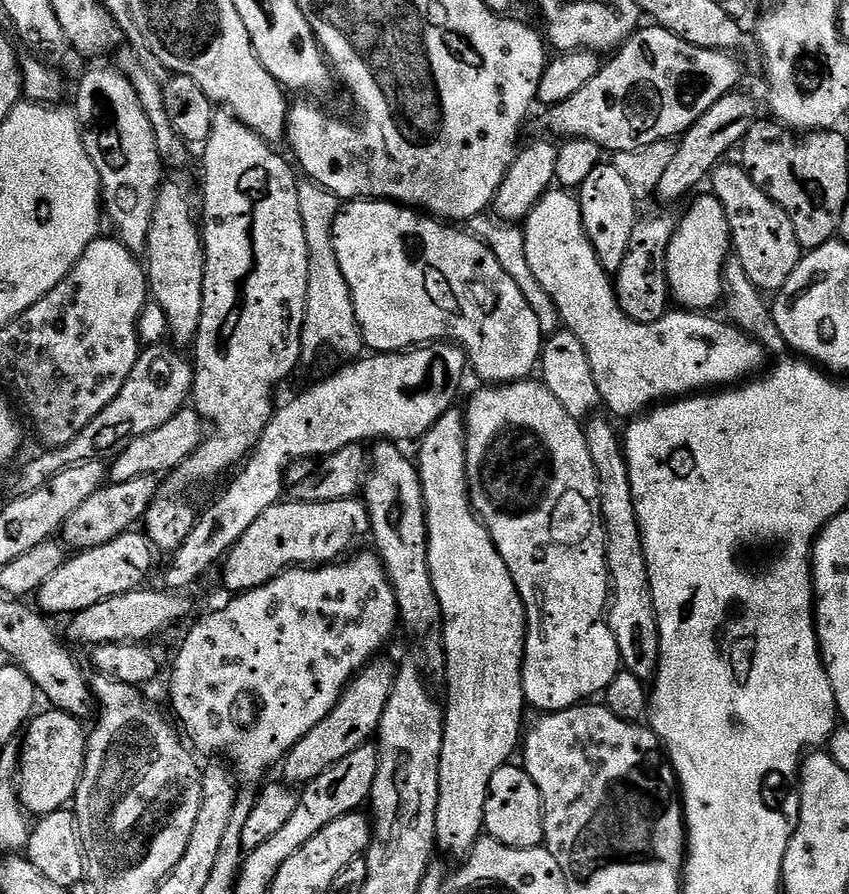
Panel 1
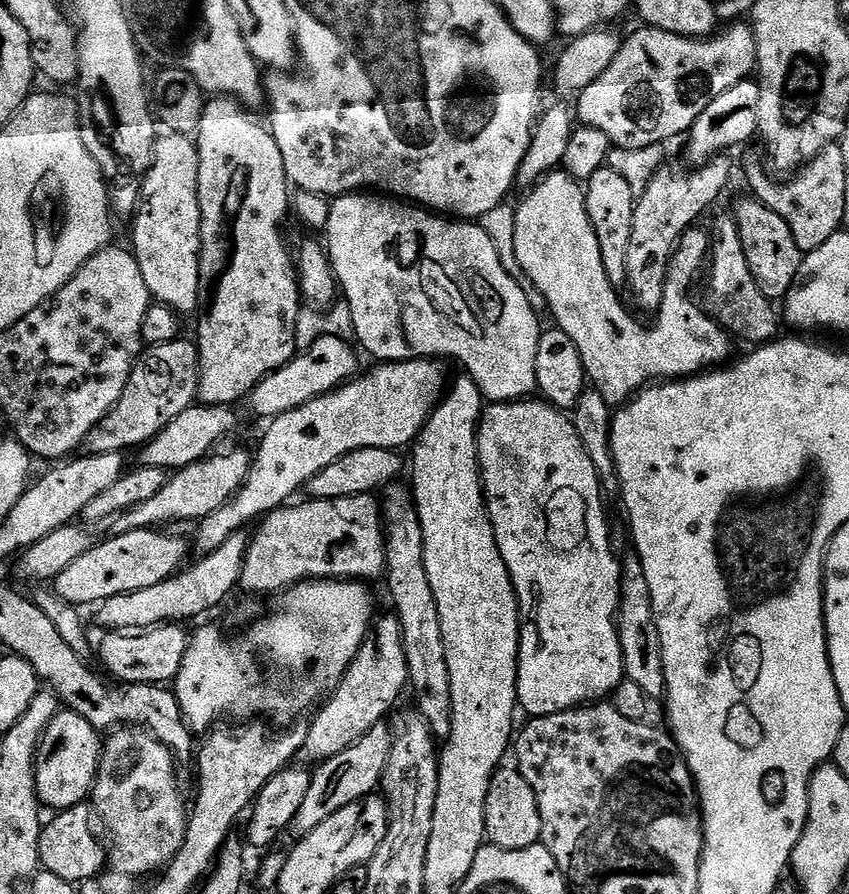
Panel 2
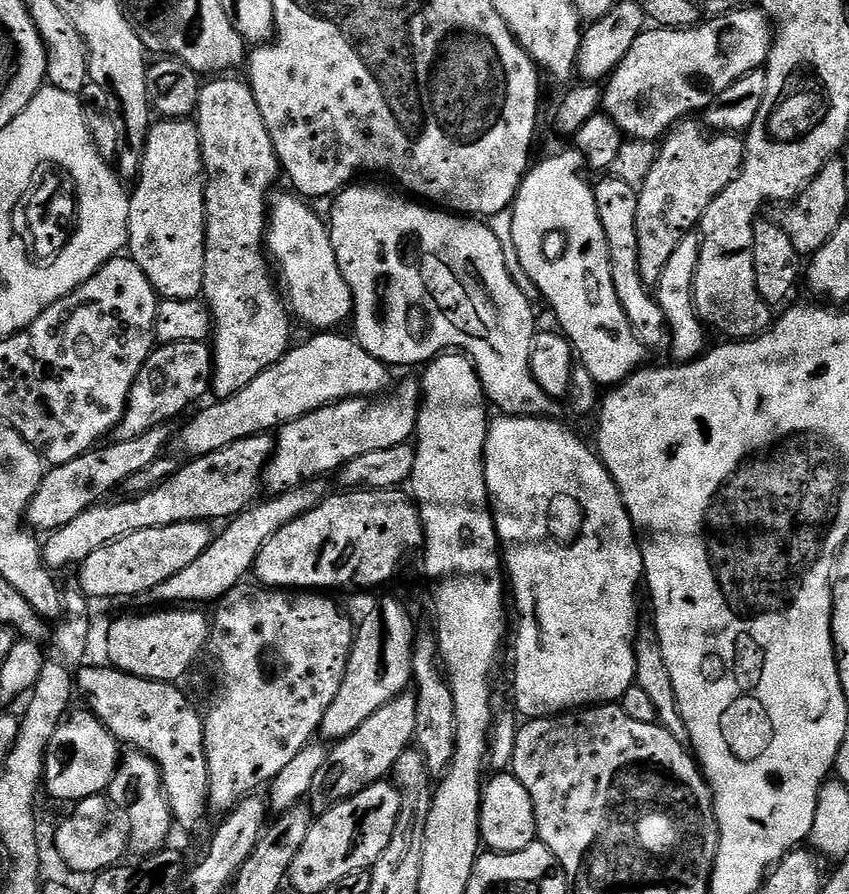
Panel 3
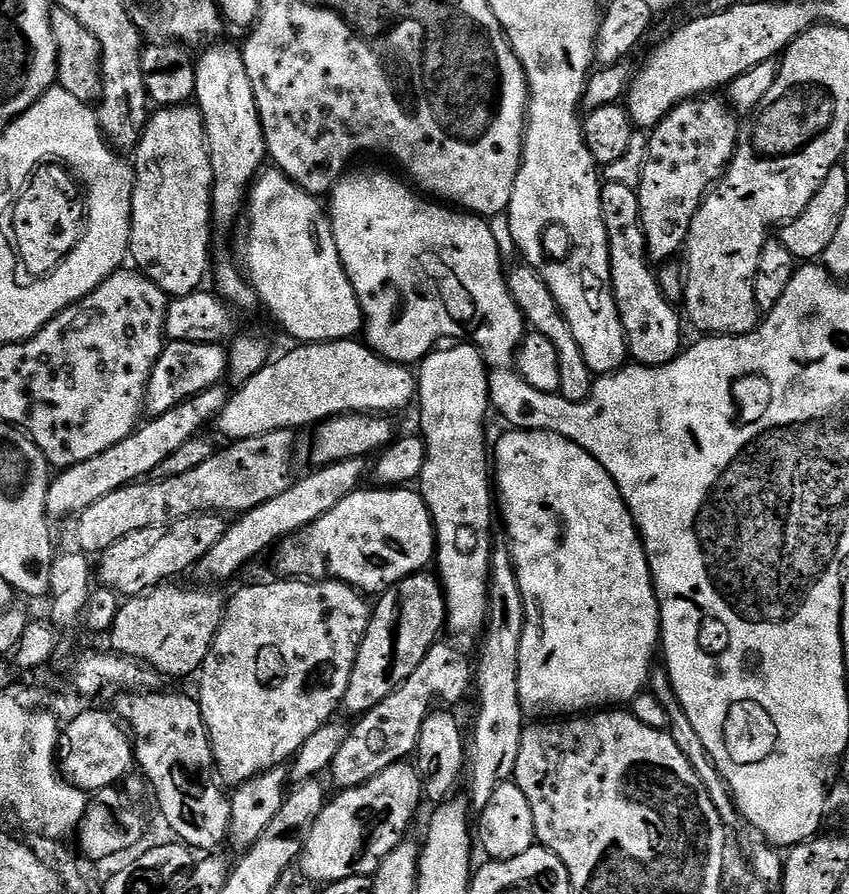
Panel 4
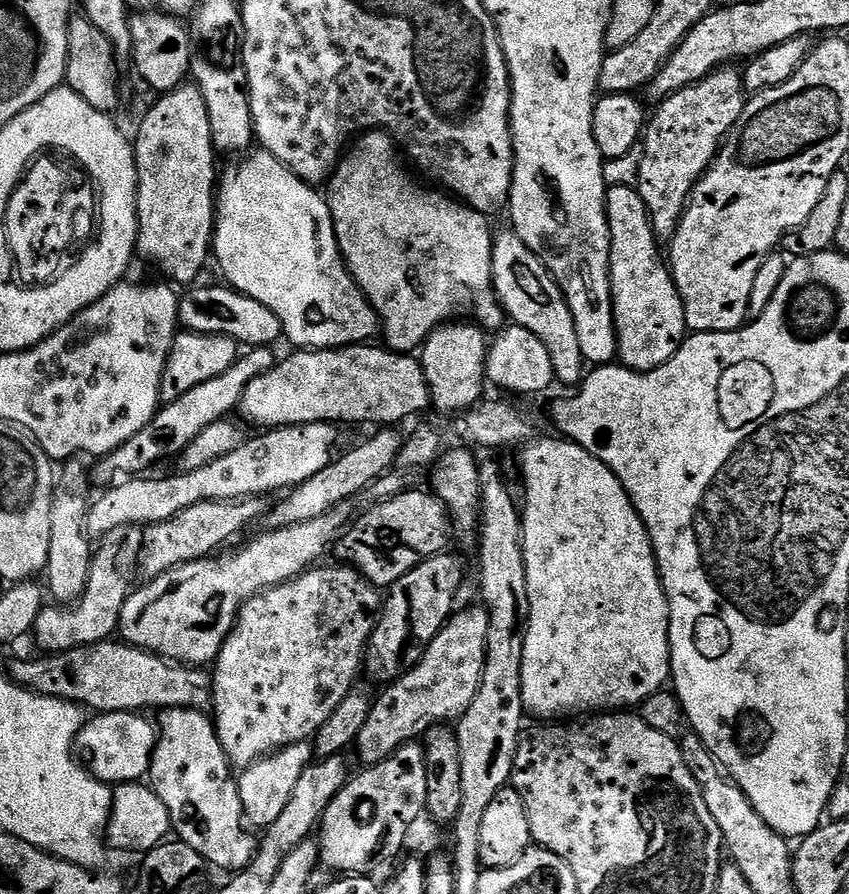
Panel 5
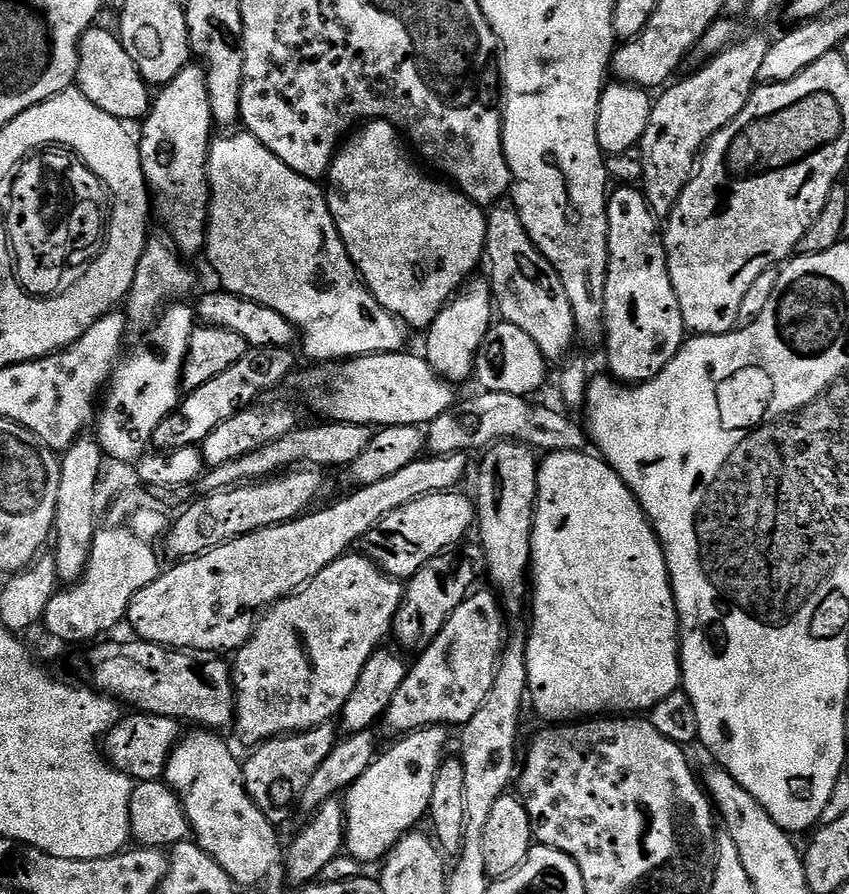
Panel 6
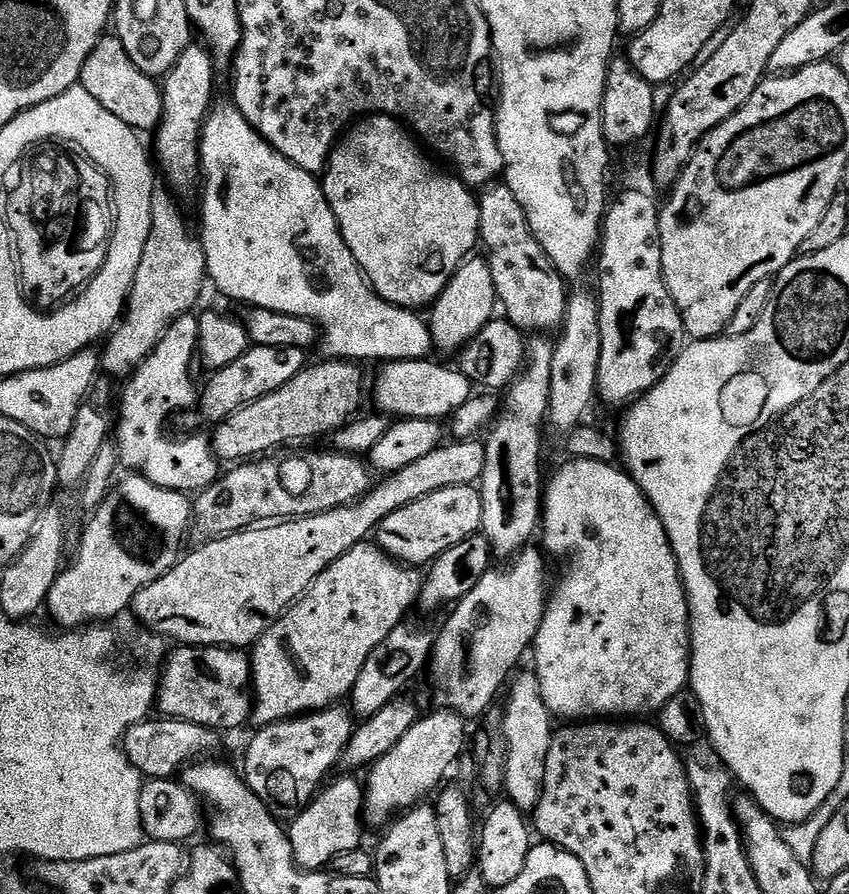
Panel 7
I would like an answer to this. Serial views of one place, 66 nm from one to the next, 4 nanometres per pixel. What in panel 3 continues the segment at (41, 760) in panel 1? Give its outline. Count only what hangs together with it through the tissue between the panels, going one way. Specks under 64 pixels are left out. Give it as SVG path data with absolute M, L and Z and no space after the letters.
M87 710L75 712L58 726L54 738L50 738L42 779L46 792L48 790L50 795L71 802L107 793L122 759L121 745L100 719Z

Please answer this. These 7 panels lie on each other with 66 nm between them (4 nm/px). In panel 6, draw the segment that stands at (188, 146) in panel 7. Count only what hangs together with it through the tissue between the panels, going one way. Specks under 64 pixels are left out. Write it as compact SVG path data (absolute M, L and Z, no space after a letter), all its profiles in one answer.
M190 62L169 84L163 85L155 93L150 111L142 121L144 129L138 132L142 170L148 183L150 204L154 216L164 220L168 227L167 239L176 246L177 252L185 258L191 258L205 251L208 239L208 149L214 139L214 121L210 110L210 94L206 90L206 74L199 63Z

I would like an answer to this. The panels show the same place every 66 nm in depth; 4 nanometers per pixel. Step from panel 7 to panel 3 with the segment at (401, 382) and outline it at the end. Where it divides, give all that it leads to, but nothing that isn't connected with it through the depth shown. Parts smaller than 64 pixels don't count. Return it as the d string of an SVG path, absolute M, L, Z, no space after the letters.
M336 330L317 331L305 344L297 343L289 348L288 353L278 363L270 366L262 374L258 374L258 378L254 378L250 386L238 390L238 394L217 399L215 401L217 404L202 409L197 416L189 415L183 421L184 429L180 432L180 448L185 452L185 457L205 456L214 450L222 450L242 438L271 433L327 404L352 400L356 396L376 398L387 393L394 384L394 379L392 380L391 374L388 373L391 372L389 365L374 358L374 354L370 354L351 335L339 336L340 334Z

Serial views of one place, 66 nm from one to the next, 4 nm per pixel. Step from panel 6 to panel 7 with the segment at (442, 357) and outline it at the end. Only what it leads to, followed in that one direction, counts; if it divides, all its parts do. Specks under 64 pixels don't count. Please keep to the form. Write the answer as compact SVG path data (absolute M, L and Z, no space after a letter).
M469 258L461 264L460 269L450 278L442 294L431 305L430 327L432 329L432 343L444 352L459 353L464 345L469 344L494 319L498 301L494 290L494 278L487 259Z

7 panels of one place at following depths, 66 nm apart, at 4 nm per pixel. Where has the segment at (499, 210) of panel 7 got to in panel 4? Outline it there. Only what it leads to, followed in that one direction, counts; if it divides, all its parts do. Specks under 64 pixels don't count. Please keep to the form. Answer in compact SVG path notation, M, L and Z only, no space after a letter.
M527 266L519 267L507 273L508 288L521 314L524 315L527 327L550 338L550 342L554 342L554 348L558 350L558 386L560 387L558 394L577 404L579 400L586 399L590 394L594 373L590 370L590 366L586 366L586 358L582 358L582 350L578 350L578 342L574 342L574 334L570 334L570 326L564 321L558 302L554 294L550 294L539 271Z

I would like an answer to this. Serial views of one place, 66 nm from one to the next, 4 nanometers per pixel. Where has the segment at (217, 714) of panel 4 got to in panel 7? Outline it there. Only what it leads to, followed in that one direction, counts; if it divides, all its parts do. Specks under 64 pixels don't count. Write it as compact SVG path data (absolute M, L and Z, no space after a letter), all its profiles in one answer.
M365 542L363 544L355 544L353 548L346 554L342 554L342 558L338 558L326 570L322 570L322 574L318 574L318 578L308 588L308 591L292 605L288 611L282 613L275 622L268 626L268 629L260 635L259 640L252 645L250 649L250 659L252 661L252 683L250 685L251 695L254 697L252 701L251 723L256 726L266 724L276 724L280 720L295 720L297 716L307 716L310 712L320 712L324 708L331 708L339 705L340 700L351 693L354 682L358 682L358 674L362 674L362 666L366 666L366 658L370 658L370 654L380 643L388 637L390 630L394 630L399 624L405 623L408 611L413 607L417 607L420 598L420 585L422 576L415 567L405 566L398 560L393 560L387 556L381 548L375 543Z

